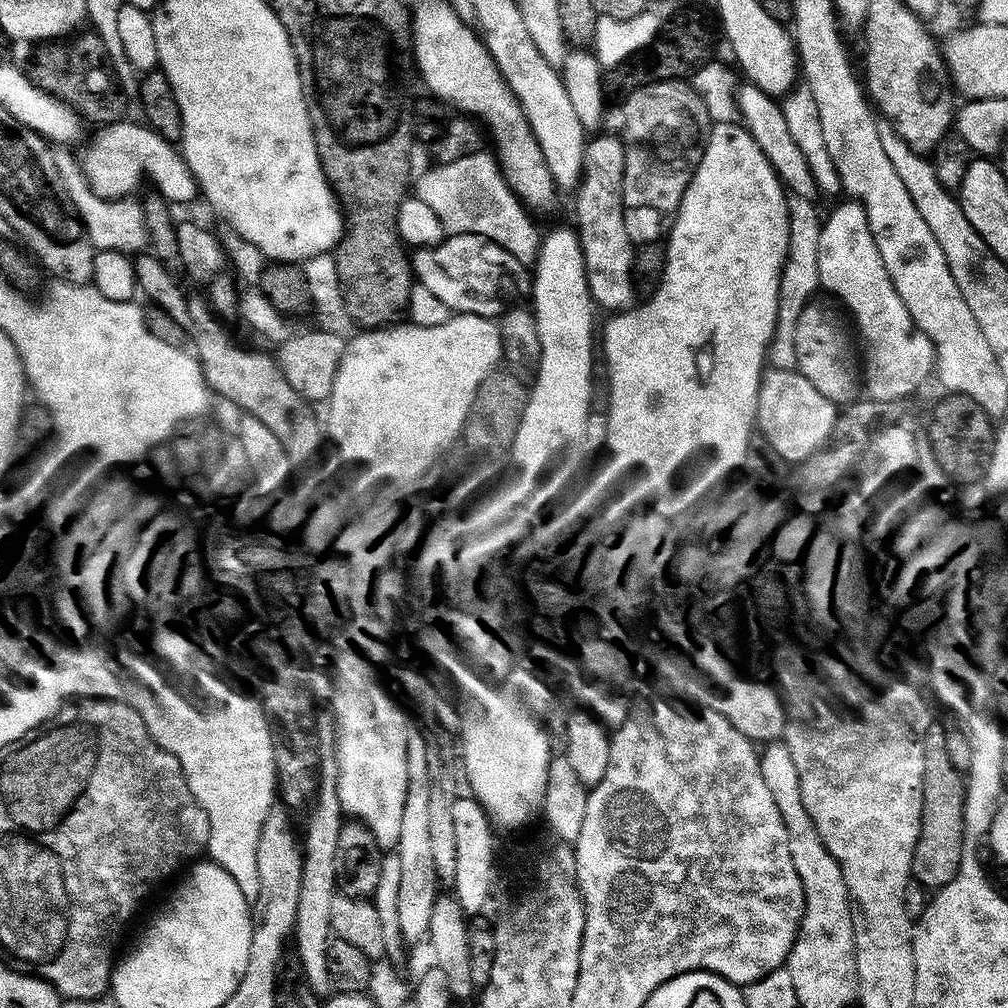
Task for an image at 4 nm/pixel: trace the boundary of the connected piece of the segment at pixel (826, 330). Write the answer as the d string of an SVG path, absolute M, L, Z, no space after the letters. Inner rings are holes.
M816 303L805 305L796 324L796 368L810 382L810 386L818 390L818 394L837 406L844 406L858 392L858 356L852 353L852 344L835 310Z

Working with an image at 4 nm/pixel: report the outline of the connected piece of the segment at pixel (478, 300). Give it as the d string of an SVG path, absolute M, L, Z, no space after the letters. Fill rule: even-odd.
M475 233L449 235L432 247L421 247L415 254L417 256L413 255L410 260L415 279L441 302L446 302L446 306L456 314L470 311L481 316L482 312L488 312L488 304L492 304L492 300L502 300L500 276L512 276L518 270L502 246Z

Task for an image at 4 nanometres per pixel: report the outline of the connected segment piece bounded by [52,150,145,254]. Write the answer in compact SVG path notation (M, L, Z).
M68 150L53 151L52 157L54 158L54 166L58 166L58 178L62 178L62 186L68 197L72 199L72 205L76 207L81 222L84 223L84 229L90 238L92 247L101 253L139 253L145 247L144 218L141 205L132 198L108 200L105 196L100 195L95 188L88 184L81 163L77 159L75 161Z

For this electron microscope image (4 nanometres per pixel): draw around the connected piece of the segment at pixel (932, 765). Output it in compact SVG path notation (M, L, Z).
M933 722L926 730L924 739L924 793L918 842L914 846L911 879L925 890L945 888L960 872L962 850L966 843L964 831L964 789L965 777L950 762L946 754L946 728L940 722Z

